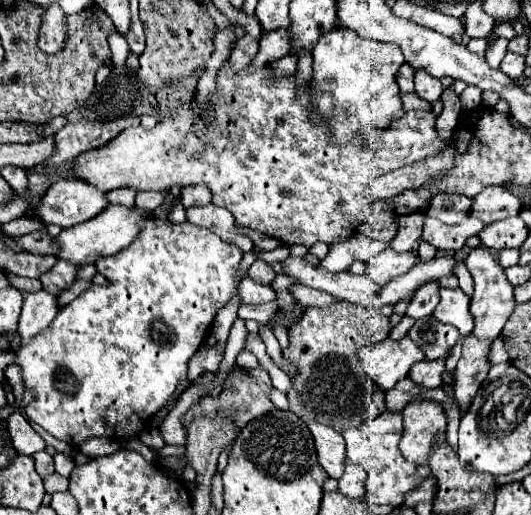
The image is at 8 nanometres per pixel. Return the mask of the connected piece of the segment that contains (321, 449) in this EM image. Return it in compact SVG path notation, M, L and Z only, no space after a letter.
M307 421L307 427L315 439L315 451L319 465L329 477L339 479L345 469L345 441L335 429L321 425L317 421Z

